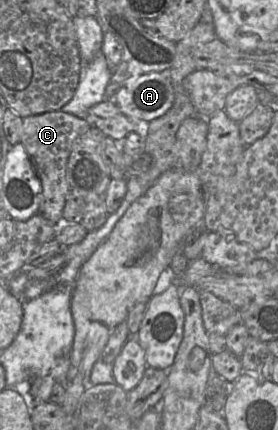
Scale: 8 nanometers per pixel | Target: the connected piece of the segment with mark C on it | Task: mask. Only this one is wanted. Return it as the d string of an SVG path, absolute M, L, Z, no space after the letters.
M55 110L22 118L21 143L41 181L42 202L39 215L52 223L61 223L69 193L67 162L74 141L91 127L83 118L63 110Z

